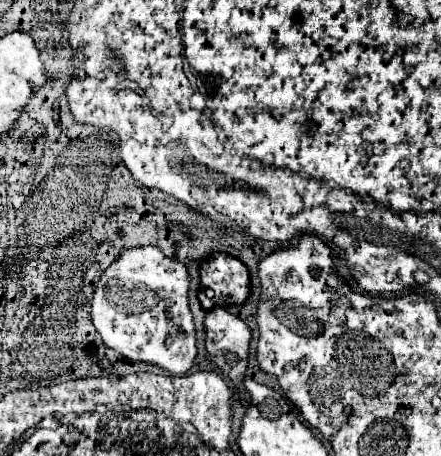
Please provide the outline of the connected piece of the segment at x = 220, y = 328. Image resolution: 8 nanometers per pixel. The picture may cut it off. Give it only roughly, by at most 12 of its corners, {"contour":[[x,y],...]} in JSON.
{"contour":[[208,311],[206,351],[244,399],[250,327]]}

